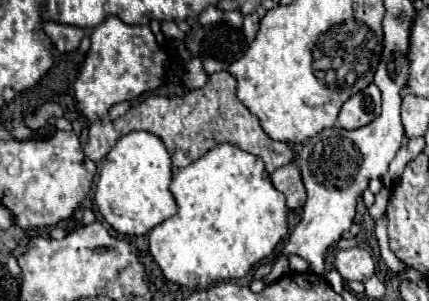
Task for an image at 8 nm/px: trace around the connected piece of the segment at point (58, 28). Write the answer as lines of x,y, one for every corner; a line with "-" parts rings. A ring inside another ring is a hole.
44,22
43,29
58,52
72,52
72,50
76,50
80,46
80,40
84,38
84,30
76,28
76,26

